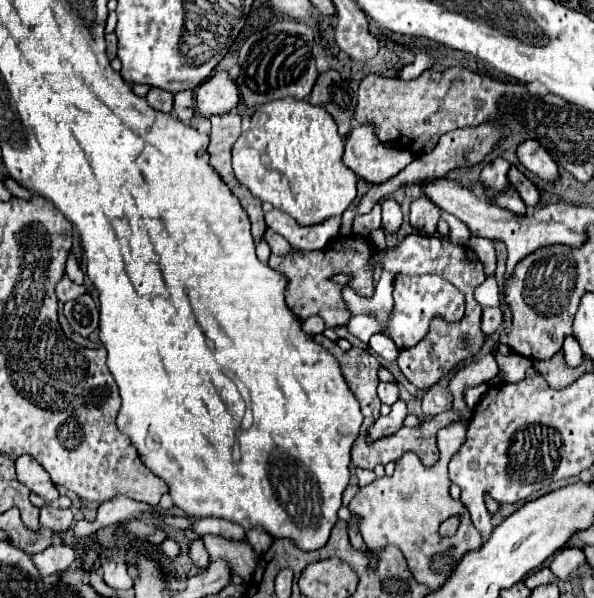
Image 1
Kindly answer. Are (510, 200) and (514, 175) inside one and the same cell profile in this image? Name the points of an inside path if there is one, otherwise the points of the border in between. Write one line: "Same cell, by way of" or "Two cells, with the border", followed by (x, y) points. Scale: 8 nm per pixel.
Two cells, with the border (511, 186), (517, 189), (519, 195), (521, 196), (521, 199), (523, 199), (525, 205), (528, 207), (528, 210), (530, 212)

